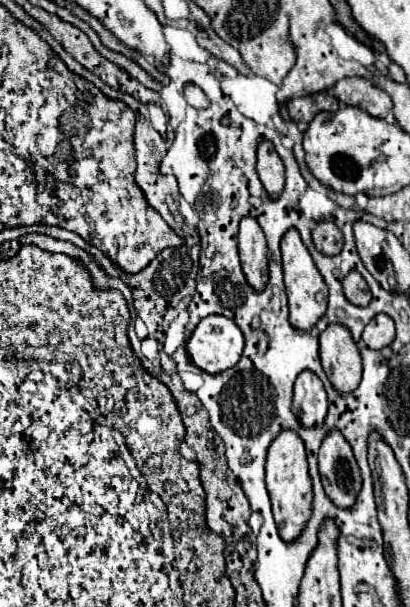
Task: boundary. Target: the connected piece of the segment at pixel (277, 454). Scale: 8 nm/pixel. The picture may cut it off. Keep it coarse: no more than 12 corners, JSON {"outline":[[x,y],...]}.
{"outline":[[283,429],[265,471],[279,535],[297,539],[313,489],[303,439]]}

